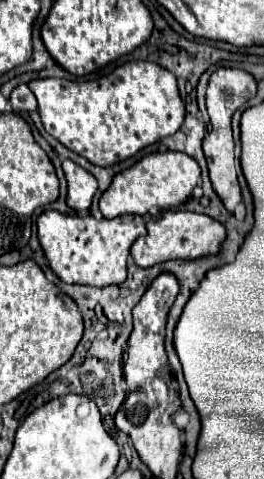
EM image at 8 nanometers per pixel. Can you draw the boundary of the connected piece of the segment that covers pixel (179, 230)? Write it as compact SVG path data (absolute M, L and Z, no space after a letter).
M163 210L147 220L147 234L133 242L131 258L141 268L149 268L173 258L183 258L183 260L201 258L207 254L217 254L223 240L225 240L225 226L221 222L197 212Z

